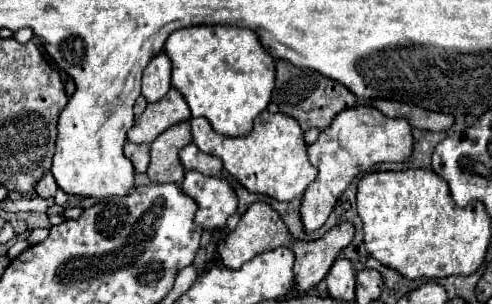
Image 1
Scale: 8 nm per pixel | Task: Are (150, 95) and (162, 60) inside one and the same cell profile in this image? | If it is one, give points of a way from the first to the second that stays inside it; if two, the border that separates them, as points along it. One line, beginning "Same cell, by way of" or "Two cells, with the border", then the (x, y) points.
Same cell, by way of (162, 90)

